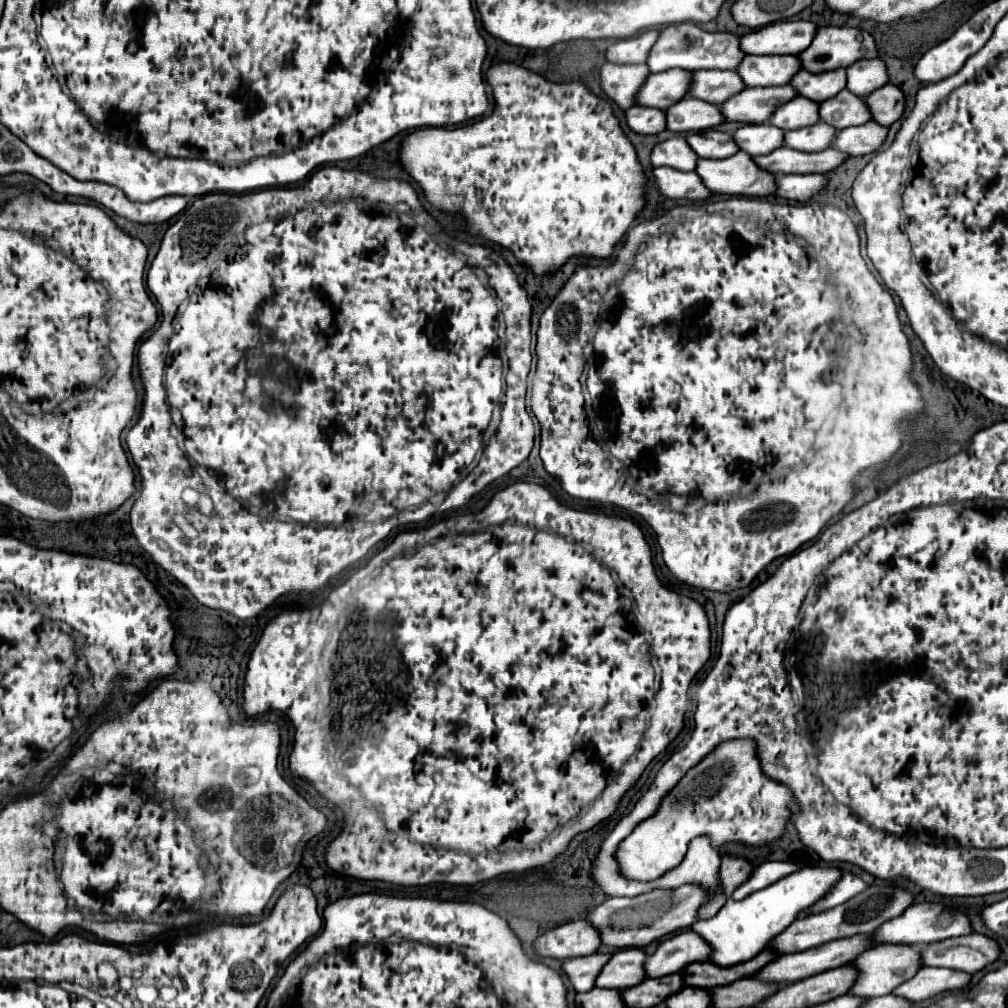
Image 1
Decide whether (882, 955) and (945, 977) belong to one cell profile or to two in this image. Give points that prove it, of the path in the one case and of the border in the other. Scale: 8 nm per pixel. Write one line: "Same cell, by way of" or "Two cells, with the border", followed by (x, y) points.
Two cells, with the border (893, 993), (897, 986), (900, 986), (908, 979), (914, 978), (916, 971), (921, 970), (922, 967)

